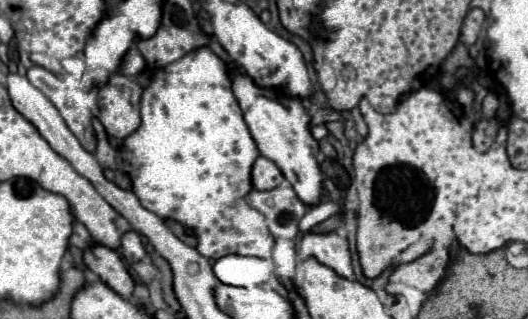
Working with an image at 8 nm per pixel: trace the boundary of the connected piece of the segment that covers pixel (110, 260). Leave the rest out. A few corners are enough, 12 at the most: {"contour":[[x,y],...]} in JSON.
{"contour":[[93,245],[83,251],[85,265],[129,299],[135,281],[121,255]]}

